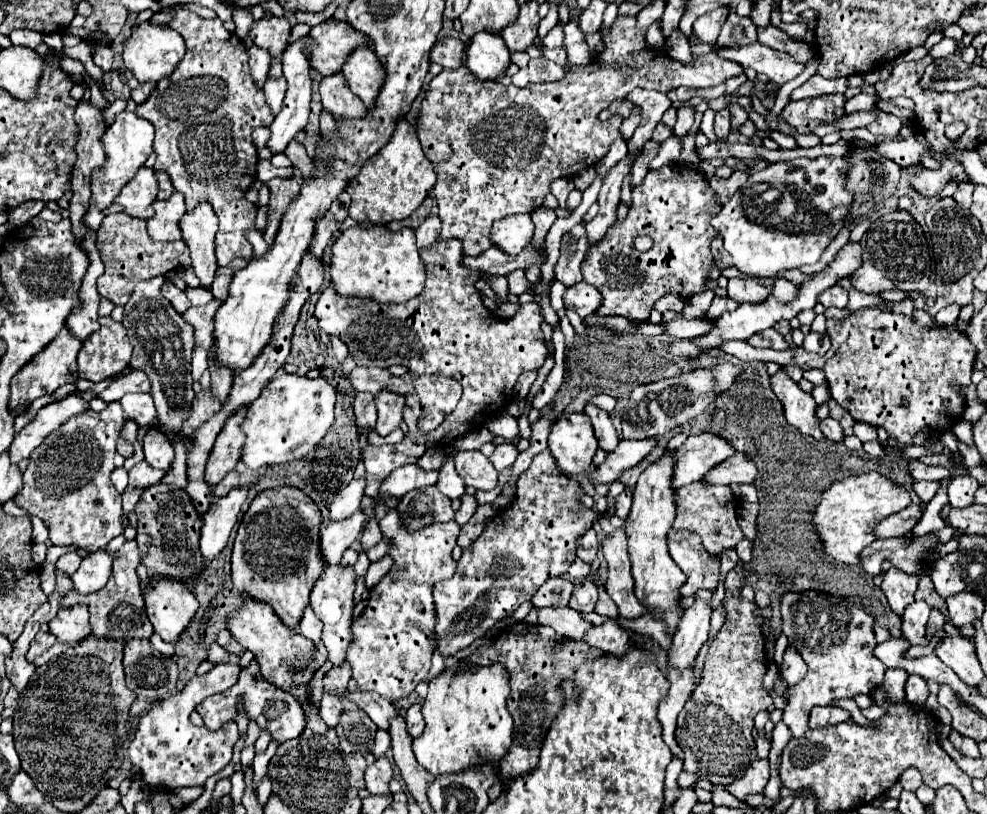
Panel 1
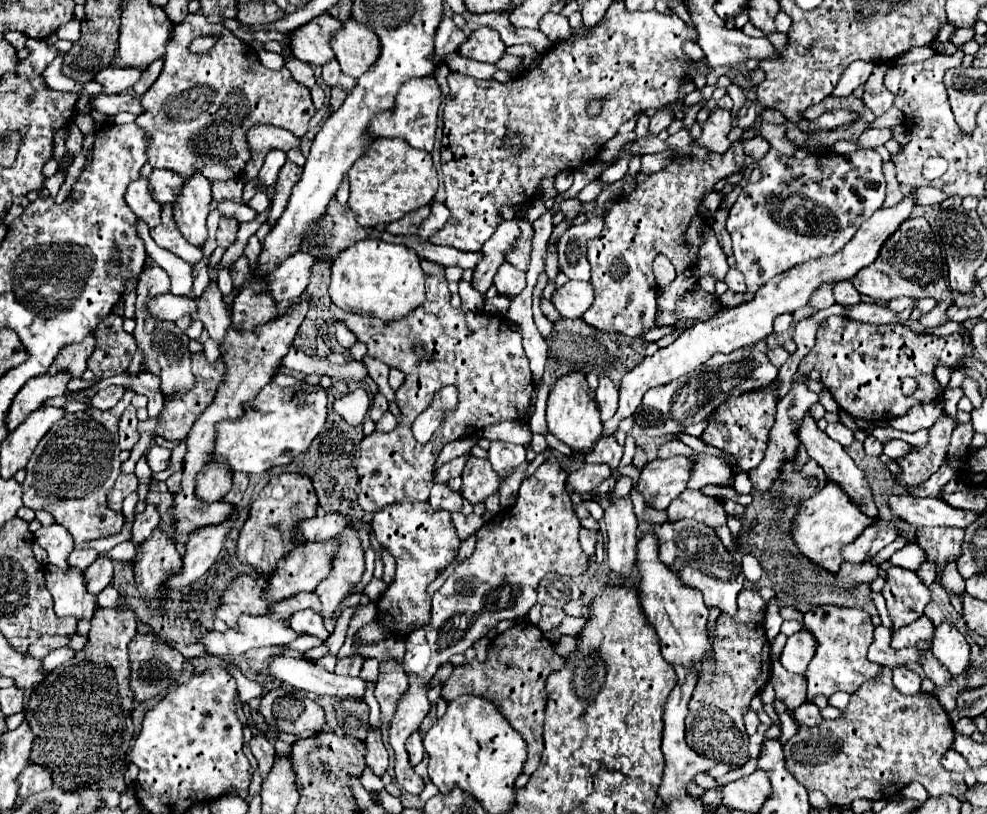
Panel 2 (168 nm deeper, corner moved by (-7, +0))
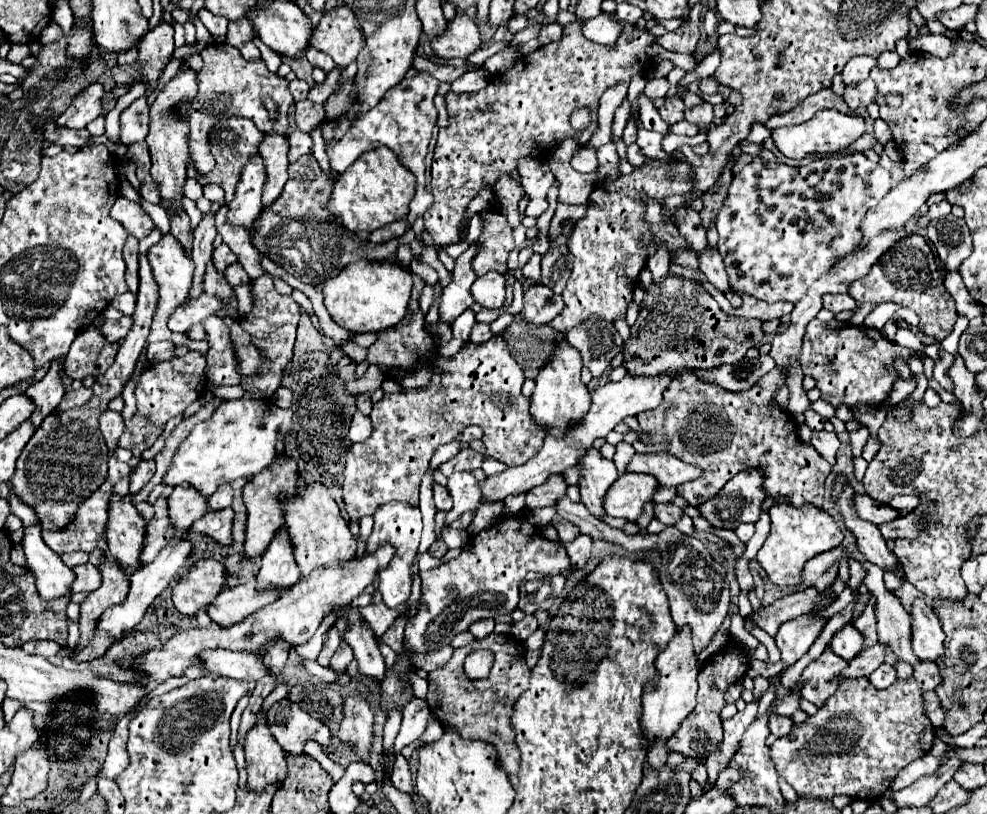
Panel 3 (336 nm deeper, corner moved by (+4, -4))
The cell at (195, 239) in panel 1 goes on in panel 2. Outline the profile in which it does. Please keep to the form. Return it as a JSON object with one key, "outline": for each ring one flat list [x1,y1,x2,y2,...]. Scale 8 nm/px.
{"outline":[[195,170,193,176,183,182,183,188,173,202,175,222,181,234,185,234,185,238,195,246,203,246,207,240,205,220,209,216,211,198,211,182,201,174,201,170]]}

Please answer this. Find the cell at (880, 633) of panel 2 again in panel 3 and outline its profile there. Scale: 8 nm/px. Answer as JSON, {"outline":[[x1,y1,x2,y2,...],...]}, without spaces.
{"outline":[[846,624,842,630,838,630,830,642,830,648,842,656,844,660,856,658,862,652,862,634,858,634,858,630,852,624]]}

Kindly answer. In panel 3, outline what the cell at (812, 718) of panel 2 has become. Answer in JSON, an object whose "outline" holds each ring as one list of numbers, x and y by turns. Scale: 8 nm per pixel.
{"outline":[[770,714,770,724,768,724,770,732,774,736,786,736,790,734,790,730,794,728,794,720,790,716,780,716,780,714]]}

